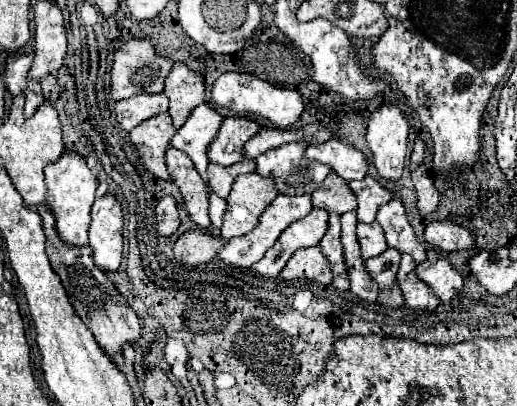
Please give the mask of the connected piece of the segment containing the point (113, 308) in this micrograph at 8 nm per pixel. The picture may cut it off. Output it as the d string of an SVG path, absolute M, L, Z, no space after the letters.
M42 201L38 207L38 213L44 221L44 233L46 233L46 253L50 257L52 269L58 273L62 279L62 285L66 287L68 299L78 313L78 317L84 321L84 325L94 333L96 341L100 347L114 359L118 351L122 351L124 343L134 343L140 337L140 325L138 317L126 303L126 299L116 291L114 283L108 279L108 275L94 265L92 259L92 249L90 247L76 247L76 245L66 245L56 231L56 219L50 211L50 207Z

